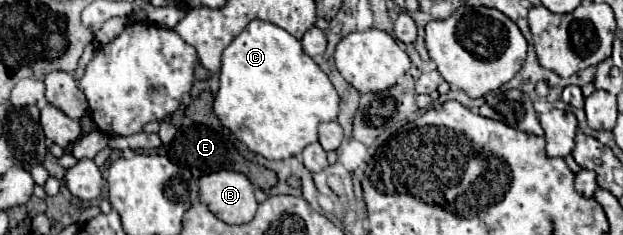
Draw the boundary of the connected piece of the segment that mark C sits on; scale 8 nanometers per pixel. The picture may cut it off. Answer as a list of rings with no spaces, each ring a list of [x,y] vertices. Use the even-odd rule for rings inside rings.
[[[252,21],[244,31],[224,49],[220,89],[214,99],[214,113],[222,125],[228,127],[250,151],[264,155],[266,159],[288,159],[300,155],[306,145],[318,141],[318,125],[322,121],[336,121],[340,109],[340,97],[332,87],[328,75],[304,53],[302,43],[288,31],[268,21]]]

